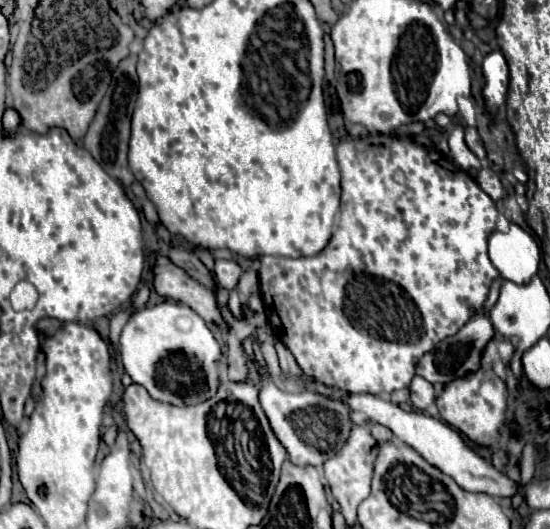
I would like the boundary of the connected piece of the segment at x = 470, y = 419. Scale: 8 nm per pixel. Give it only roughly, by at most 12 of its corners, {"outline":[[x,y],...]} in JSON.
{"outline":[[511,343],[487,345],[481,369],[447,383],[441,417],[471,441],[499,445],[507,391],[493,363]]}

